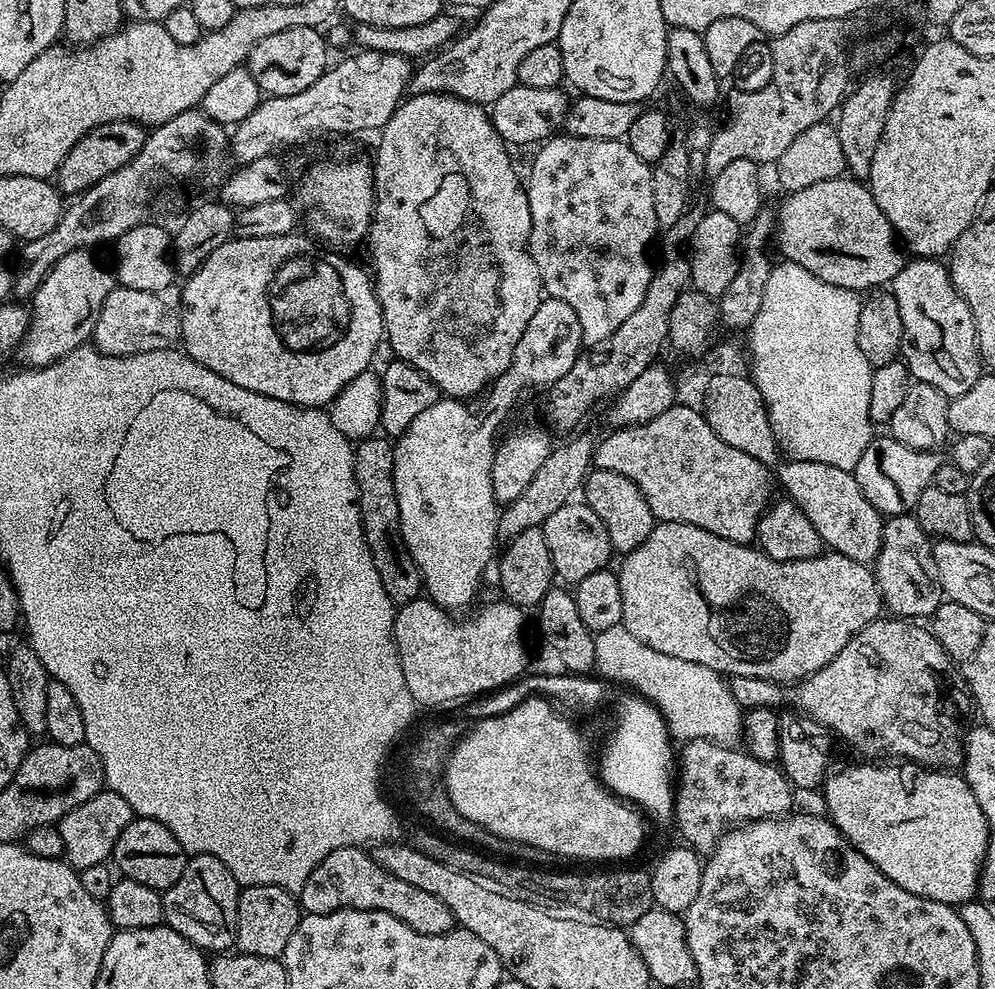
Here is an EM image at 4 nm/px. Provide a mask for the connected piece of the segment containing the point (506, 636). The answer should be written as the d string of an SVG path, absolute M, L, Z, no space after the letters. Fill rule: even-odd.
M421 598L399 605L394 618L392 636L396 639L396 653L406 678L413 701L424 708L452 708L473 698L495 692L505 684L513 683L529 671L528 644L524 641L525 609L507 600L497 599L497 604L480 608L469 620L455 620L449 609L441 608L433 600Z

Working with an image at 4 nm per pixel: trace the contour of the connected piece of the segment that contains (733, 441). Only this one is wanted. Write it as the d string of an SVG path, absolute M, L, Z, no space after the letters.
M740 372L736 375L714 374L706 391L703 414L707 425L714 430L714 434L718 435L722 442L729 443L736 450L741 450L752 458L757 458L769 468L779 461L780 450L776 445L768 408L765 406L761 391L751 377Z

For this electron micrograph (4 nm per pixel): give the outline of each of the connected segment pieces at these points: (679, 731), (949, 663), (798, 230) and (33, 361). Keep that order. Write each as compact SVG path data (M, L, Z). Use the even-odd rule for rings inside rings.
M623 623L597 632L595 637L595 671L605 680L621 680L632 687L629 689L645 696L662 714L669 733L677 741L713 740L715 744L725 746L741 743L744 712L734 694L730 694L728 680L721 673L682 658L670 658L670 654L658 654L658 650L650 650L650 646L642 646L638 638L624 629Z
M908 618L884 619L871 620L822 670L799 681L794 688L795 707L817 720L833 737L841 736L850 747L857 748L864 755L861 757L905 756L928 770L959 769L964 763L964 719L974 704L968 685L931 627L923 628L923 623Z
M843 175L826 182L814 182L814 186L789 192L783 198L785 200L778 204L776 213L774 240L775 243L780 243L780 252L784 255L781 257L787 263L810 270L810 274L822 278L822 282L830 282L830 286L842 286L861 294L891 285L895 276L904 269L905 253L896 249L898 237L892 231L892 223L886 218L886 214L882 214L878 202L874 202L872 189L867 183Z
M79 248L66 254L66 258L58 258L30 298L28 329L14 353L24 368L44 368L91 341L102 302L106 302L106 294L114 287L113 273L100 268L96 254L87 248Z

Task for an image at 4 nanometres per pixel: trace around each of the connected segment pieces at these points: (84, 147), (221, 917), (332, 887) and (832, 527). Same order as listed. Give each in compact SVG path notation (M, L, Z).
M119 120L98 126L87 132L73 146L70 154L66 154L59 172L54 177L55 183L64 194L84 192L90 186L102 182L102 178L114 174L114 170L122 170L122 166L132 163L134 157L142 150L147 137L145 125L135 120Z
M192 854L188 856L186 866L182 870L182 878L174 882L174 886L163 889L164 919L167 927L178 930L190 943L208 954L224 954L235 945L236 942L236 919L238 918L238 898L242 885L236 881L234 874L218 862L210 854Z
M360 846L339 848L326 854L326 858L310 870L306 886L302 886L298 893L298 903L307 914L330 914L343 908L394 914L394 918L406 922L406 926L410 926L410 930L418 930L418 934L446 934L454 927L446 902L434 894L426 894L426 890L418 890L418 886L410 886L410 882L402 882L402 878L388 875L373 856Z
M791 458L784 462L775 467L777 483L782 484L785 495L810 519L825 545L860 564L873 563L881 550L884 518L867 502L855 475L822 462Z

